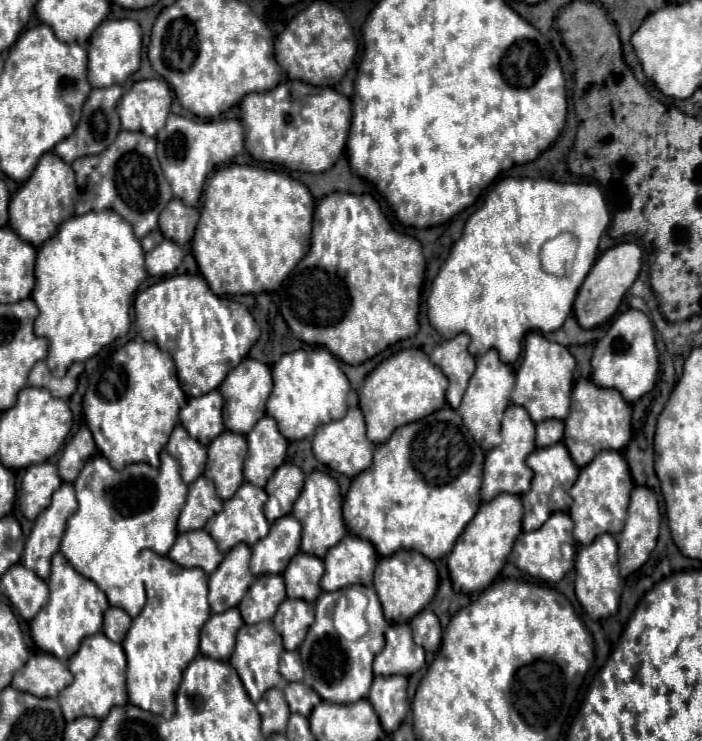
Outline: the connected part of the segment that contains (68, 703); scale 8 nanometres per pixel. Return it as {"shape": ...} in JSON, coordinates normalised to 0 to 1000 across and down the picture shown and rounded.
{"shape":[[[137,854],[117,865],[114,876],[100,887],[97,900],[105,911],[105,919],[91,927],[83,938],[83,949],[88,954],[91,970],[105,973],[117,965],[128,965],[137,970],[148,970],[154,960],[165,951],[179,951],[179,884],[171,868],[151,862],[151,857]]]}

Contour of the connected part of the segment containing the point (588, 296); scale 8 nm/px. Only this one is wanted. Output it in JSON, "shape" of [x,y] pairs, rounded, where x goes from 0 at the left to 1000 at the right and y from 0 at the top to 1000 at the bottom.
{"shape":[[[883,328],[860,339],[840,363],[840,371],[835,371],[818,406],[818,428],[823,430],[826,441],[846,444],[860,433],[866,433],[877,422],[889,395],[906,379],[912,363],[915,363],[915,339],[906,328]]]}

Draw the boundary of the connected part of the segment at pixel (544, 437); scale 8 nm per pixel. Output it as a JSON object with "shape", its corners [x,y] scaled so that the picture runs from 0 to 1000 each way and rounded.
{"shape":[[[781,565],[764,574],[764,603],[783,603],[803,590],[803,568]]]}

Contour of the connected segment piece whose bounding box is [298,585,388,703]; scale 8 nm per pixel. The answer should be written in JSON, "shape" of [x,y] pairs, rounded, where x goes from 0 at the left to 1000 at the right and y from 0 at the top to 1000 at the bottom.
{"shape":[[[510,789],[510,798],[516,798],[524,806],[524,822],[521,822],[521,838],[527,843],[527,852],[507,865],[493,865],[484,857],[479,857],[476,841],[473,841],[473,825],[481,811],[481,798],[476,800],[456,800],[450,811],[450,838],[442,846],[433,868],[427,870],[425,881],[433,900],[433,922],[444,927],[462,946],[470,949],[507,949],[510,943],[521,943],[530,922],[530,892],[538,879],[547,873],[547,852],[553,846],[544,819],[538,814],[538,803],[533,792]]]}

